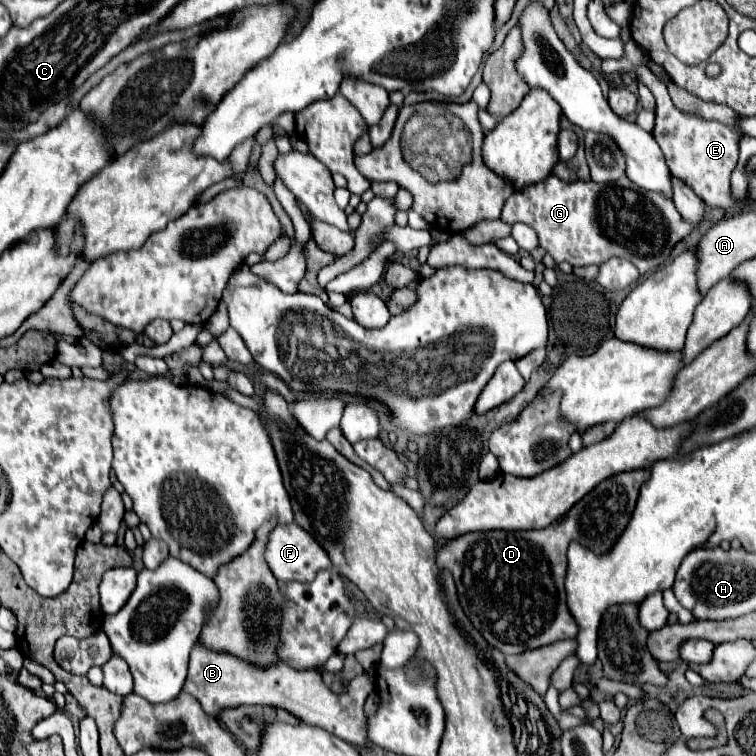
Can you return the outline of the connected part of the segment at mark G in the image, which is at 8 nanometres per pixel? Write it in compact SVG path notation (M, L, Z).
M557 176L511 194L503 206L501 220L505 224L523 222L537 232L539 246L545 248L557 264L569 262L573 266L603 264L611 256L631 260L641 274L661 266L673 246L683 240L693 226L679 218L677 208L661 194L653 194L635 186L629 178L617 182L563 182Z

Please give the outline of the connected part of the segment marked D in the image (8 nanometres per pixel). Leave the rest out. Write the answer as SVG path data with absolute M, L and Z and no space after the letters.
M641 468L609 476L583 496L563 518L543 530L477 532L441 546L437 552L437 566L453 574L461 608L493 648L503 654L521 654L523 650L577 636L577 624L565 604L563 588L567 546L571 540L577 540L595 552L609 550L625 530L639 488L649 474L649 468Z

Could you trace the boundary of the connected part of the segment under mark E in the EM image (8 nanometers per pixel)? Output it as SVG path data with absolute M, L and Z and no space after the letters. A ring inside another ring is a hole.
M647 66L637 68L635 76L639 82L649 86L649 90L653 92L653 96L657 100L657 110L655 110L657 118L655 118L653 136L665 154L671 174L675 178L683 180L711 208L721 208L723 212L731 212L731 210L745 208L747 204L751 204L753 200L747 194L739 200L735 200L731 194L731 172L737 164L739 136L733 130L729 130L725 124L719 124L715 120L705 120L697 114L679 110L673 104L669 92L667 92L667 86L663 82L659 82Z

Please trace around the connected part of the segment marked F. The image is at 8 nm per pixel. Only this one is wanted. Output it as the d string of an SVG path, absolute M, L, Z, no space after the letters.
M295 522L273 528L273 532L269 534L265 560L279 582L293 582L293 580L311 582L319 570L325 570L331 566L331 558L325 552L325 548Z

